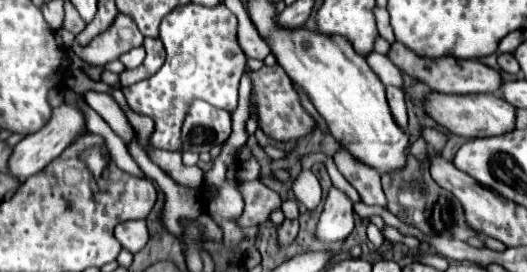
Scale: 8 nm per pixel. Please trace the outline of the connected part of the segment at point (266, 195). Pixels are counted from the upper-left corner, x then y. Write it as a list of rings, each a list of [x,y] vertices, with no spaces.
[[[260,182],[260,196],[256,196],[256,188],[252,184],[242,184],[242,194],[244,194],[244,216],[240,216],[240,226],[254,226],[260,222],[266,222],[270,212],[282,204],[280,196],[264,186]]]

